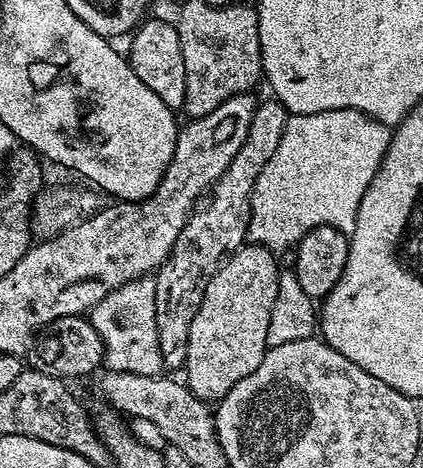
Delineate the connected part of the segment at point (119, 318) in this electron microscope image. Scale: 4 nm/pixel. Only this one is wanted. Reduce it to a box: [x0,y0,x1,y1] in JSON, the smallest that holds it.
[89,277,164,376]

